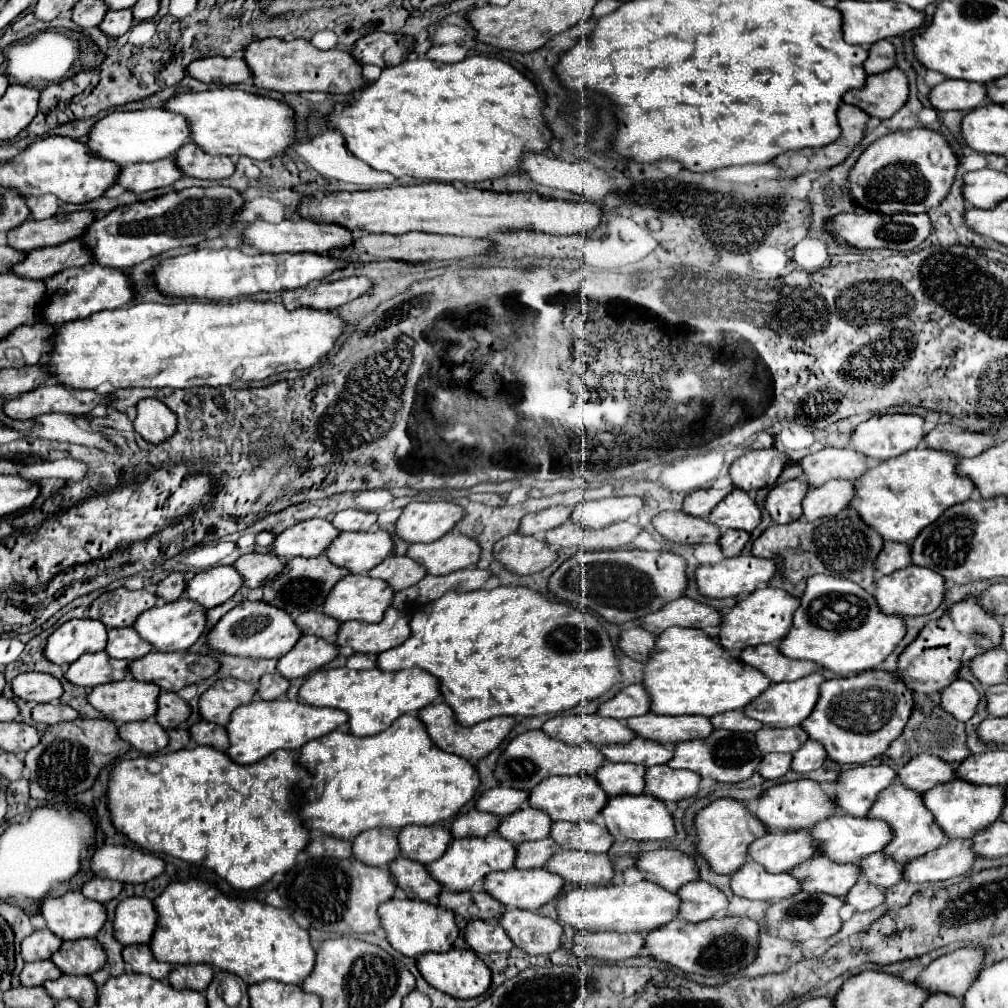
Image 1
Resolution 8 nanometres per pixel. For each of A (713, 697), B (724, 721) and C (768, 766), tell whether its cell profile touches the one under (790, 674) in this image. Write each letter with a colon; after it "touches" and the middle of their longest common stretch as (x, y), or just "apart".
A: touches (754, 667)
B: apart
C: apart

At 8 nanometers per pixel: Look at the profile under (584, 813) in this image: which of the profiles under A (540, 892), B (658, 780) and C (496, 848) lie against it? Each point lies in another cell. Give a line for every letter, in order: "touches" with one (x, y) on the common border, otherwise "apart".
A: apart
B: apart
C: apart

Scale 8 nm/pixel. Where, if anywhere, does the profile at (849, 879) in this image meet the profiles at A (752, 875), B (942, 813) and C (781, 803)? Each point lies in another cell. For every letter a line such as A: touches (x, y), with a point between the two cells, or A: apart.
A: touches (796, 879)
B: apart
C: apart

